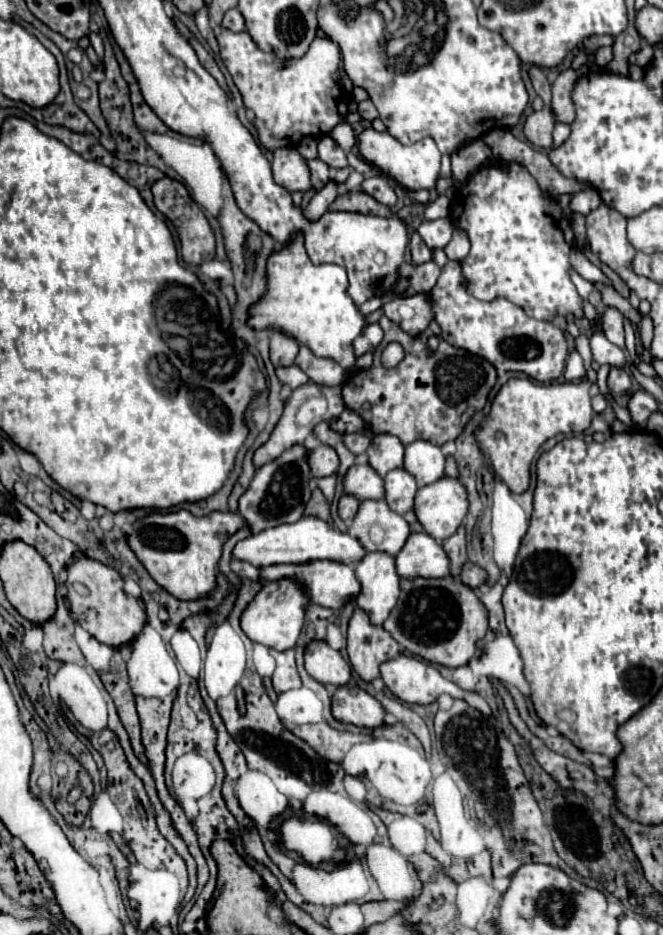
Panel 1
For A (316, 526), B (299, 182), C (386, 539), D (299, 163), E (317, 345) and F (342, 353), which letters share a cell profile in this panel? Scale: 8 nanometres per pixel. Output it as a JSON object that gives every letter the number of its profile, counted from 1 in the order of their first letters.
{"A":1,"B":2,"C":3,"D":2,"E":4,"F":4}

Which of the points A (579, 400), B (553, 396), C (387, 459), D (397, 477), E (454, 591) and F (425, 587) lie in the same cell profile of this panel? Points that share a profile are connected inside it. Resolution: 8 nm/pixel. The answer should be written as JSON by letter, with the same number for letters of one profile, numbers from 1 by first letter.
{"A":1,"B":1,"C":2,"D":3,"E":4,"F":4}

